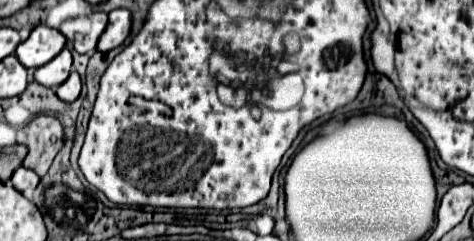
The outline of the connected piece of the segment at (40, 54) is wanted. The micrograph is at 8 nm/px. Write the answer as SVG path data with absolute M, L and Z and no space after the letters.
M39 25L31 31L29 39L19 43L17 47L17 57L27 69L37 69L45 63L49 63L53 57L61 53L65 47L65 37L47 25Z

